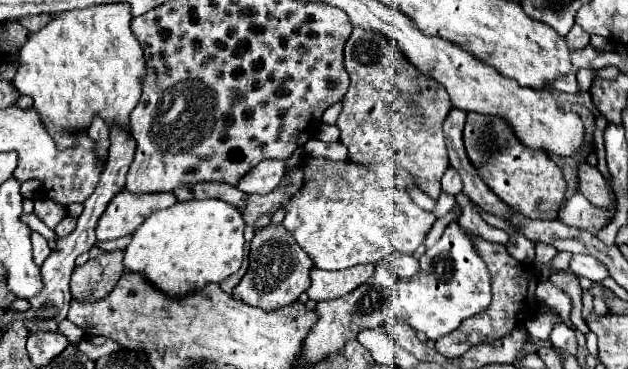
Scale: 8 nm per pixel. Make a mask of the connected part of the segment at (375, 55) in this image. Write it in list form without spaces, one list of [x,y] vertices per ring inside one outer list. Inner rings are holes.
[[[353,28],[351,38],[345,44],[345,68],[351,76],[351,86],[343,98],[343,110],[337,118],[337,126],[341,130],[339,140],[349,148],[349,158],[363,164],[393,160],[417,178],[417,186],[425,194],[437,200],[441,194],[443,172],[449,168],[449,156],[441,128],[453,108],[447,90],[435,80],[423,76],[409,60],[405,60],[401,48],[393,40],[369,34],[361,28]]]

